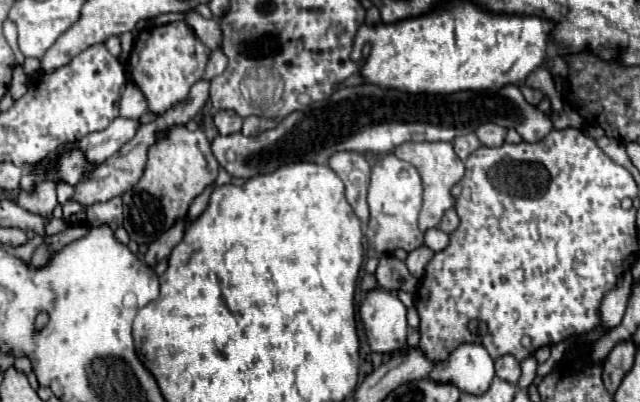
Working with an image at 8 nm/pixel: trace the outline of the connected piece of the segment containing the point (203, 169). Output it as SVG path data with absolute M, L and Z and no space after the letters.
M171 126L165 134L157 134L155 144L149 148L147 166L141 180L123 198L123 228L129 232L131 240L137 244L151 244L155 238L167 232L177 218L187 214L193 198L199 196L205 186L215 182L217 170L219 164L211 154L211 142L201 128L189 132L185 126Z

